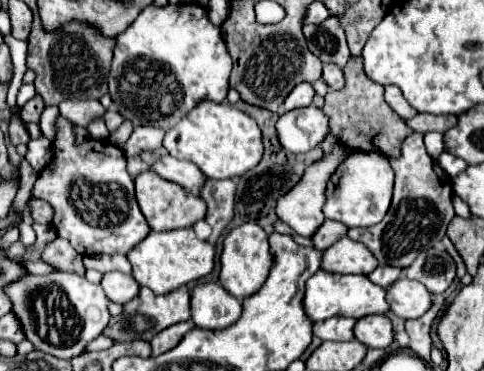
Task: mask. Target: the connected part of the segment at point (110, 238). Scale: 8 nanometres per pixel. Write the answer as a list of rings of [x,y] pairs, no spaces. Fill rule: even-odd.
[[[59,116],[57,120],[57,138],[53,146],[57,148],[53,160],[39,172],[39,178],[33,186],[33,196],[47,200],[55,208],[55,218],[53,218],[53,228],[57,230],[57,236],[65,238],[71,242],[71,246],[81,254],[81,256],[91,256],[91,254],[127,254],[143,242],[151,228],[141,214],[137,200],[135,200],[135,184],[133,178],[127,172],[127,162],[115,144],[109,140],[85,140],[81,146],[75,146],[75,134],[71,130],[71,122],[63,120]]]

